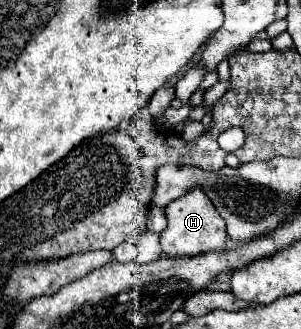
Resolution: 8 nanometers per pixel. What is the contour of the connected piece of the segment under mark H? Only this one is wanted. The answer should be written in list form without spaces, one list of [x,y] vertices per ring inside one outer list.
[[[200,188],[190,190],[186,196],[170,202],[164,210],[166,210],[166,220],[168,220],[166,230],[160,234],[160,244],[162,244],[164,256],[192,258],[192,256],[200,256],[206,252],[222,252],[226,248],[228,234],[226,234],[224,220],[216,212],[210,198]]]

